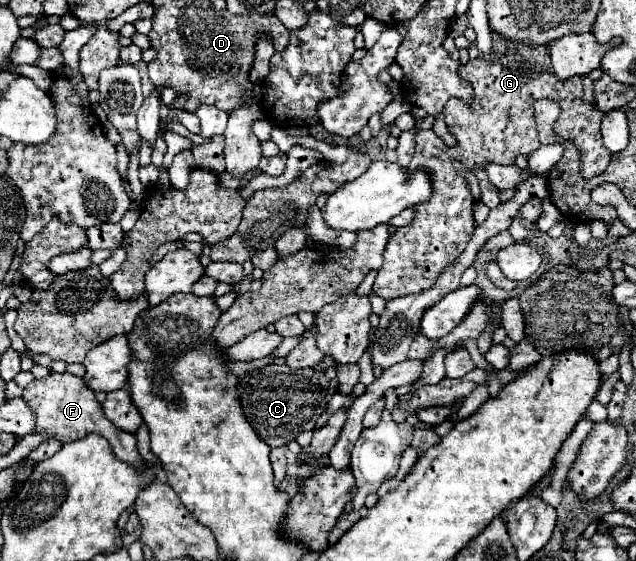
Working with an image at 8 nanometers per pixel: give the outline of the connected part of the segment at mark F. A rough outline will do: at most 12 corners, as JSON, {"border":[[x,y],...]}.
{"border":[[78,376],[34,378],[22,398],[36,434],[62,444],[102,434],[120,460],[144,464],[136,436],[104,416]]}

